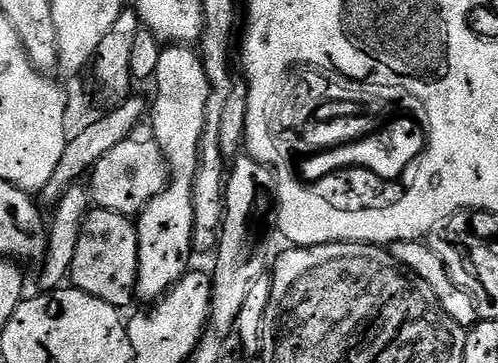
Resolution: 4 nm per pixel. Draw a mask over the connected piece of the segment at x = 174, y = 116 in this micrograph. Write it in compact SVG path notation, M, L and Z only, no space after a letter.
M169 44L159 56L159 68L155 68L152 81L157 85L157 95L151 98L151 118L153 114L152 141L163 152L165 163L169 165L169 183L159 196L155 196L136 215L135 225L139 240L139 268L137 269L136 297L156 300L168 292L190 269L189 257L194 257L193 249L193 177L199 164L199 144L205 131L205 112L209 99L207 72L201 63L200 53L189 44Z

